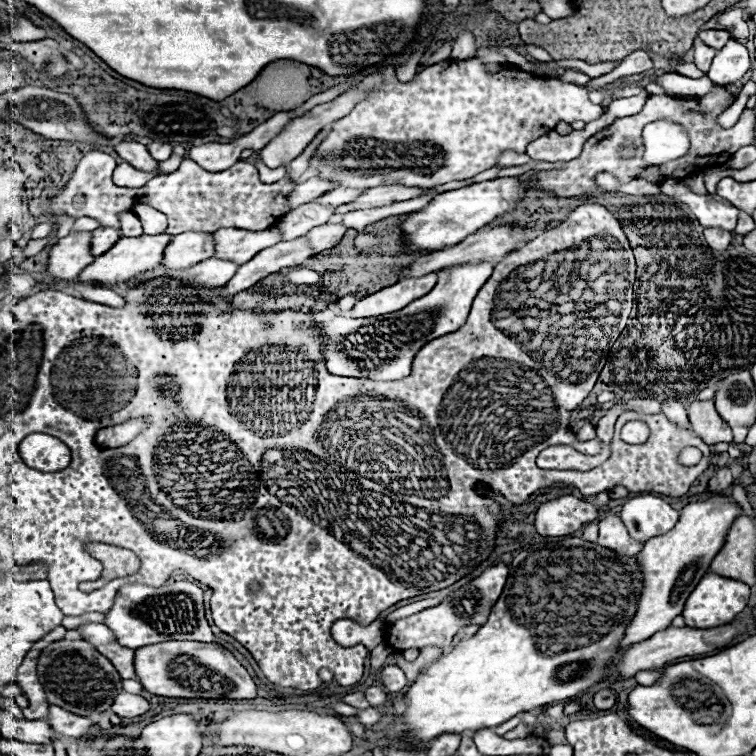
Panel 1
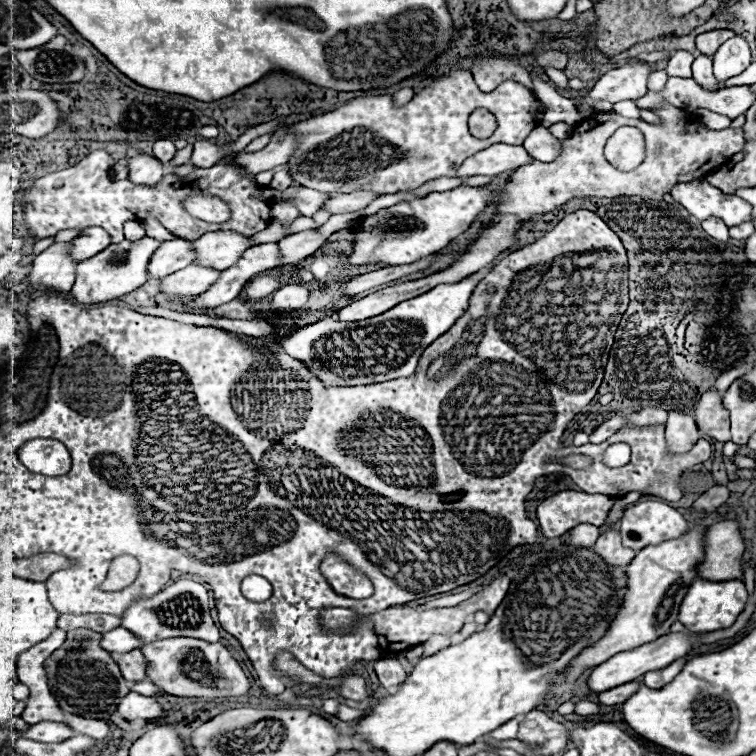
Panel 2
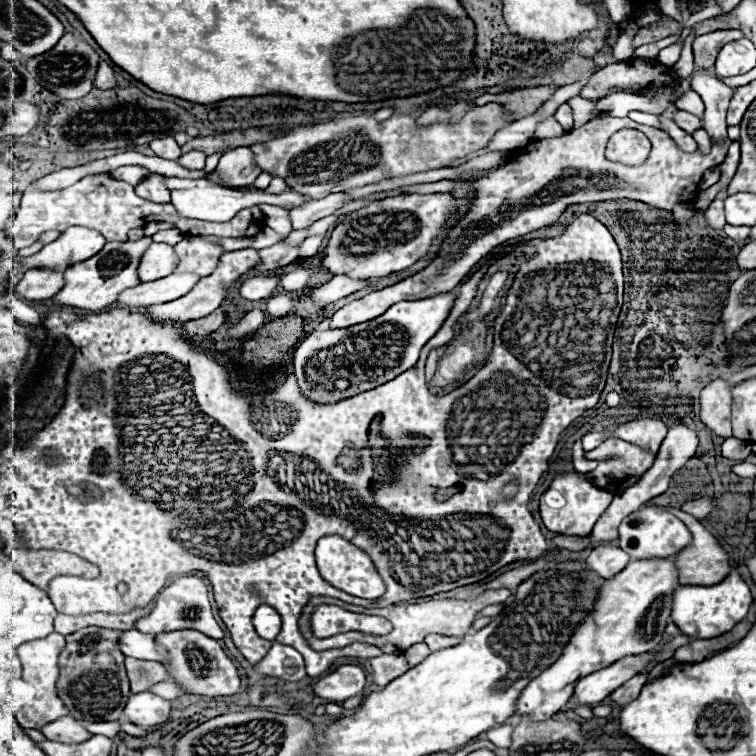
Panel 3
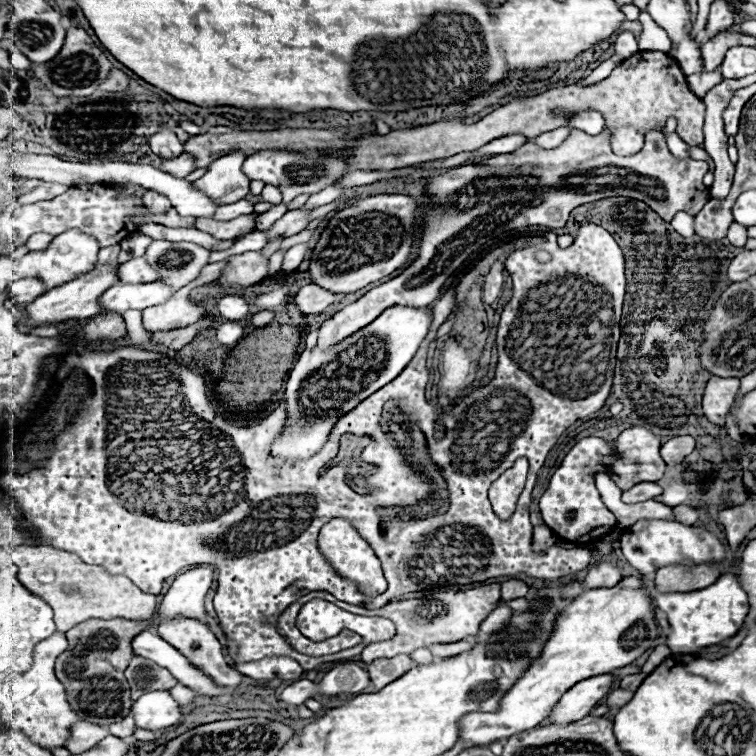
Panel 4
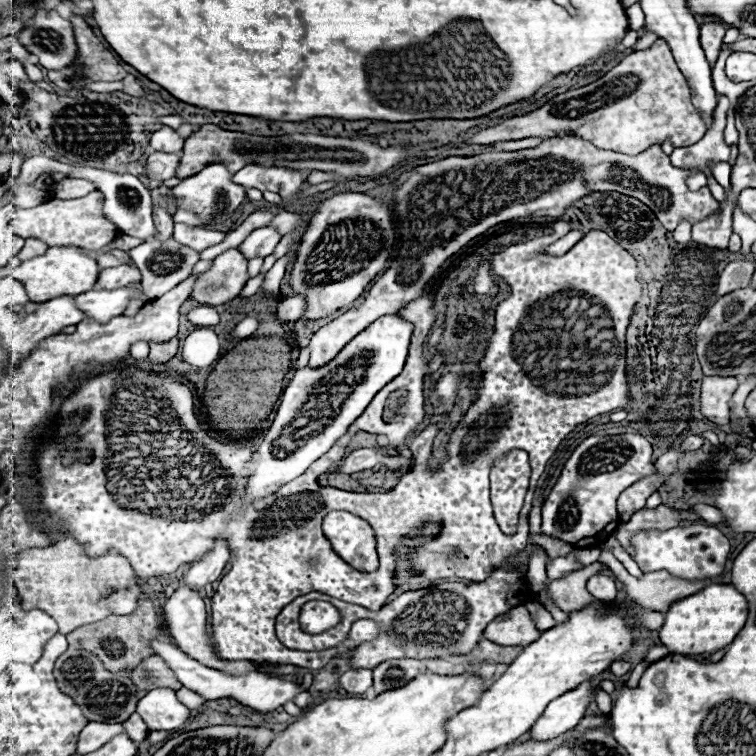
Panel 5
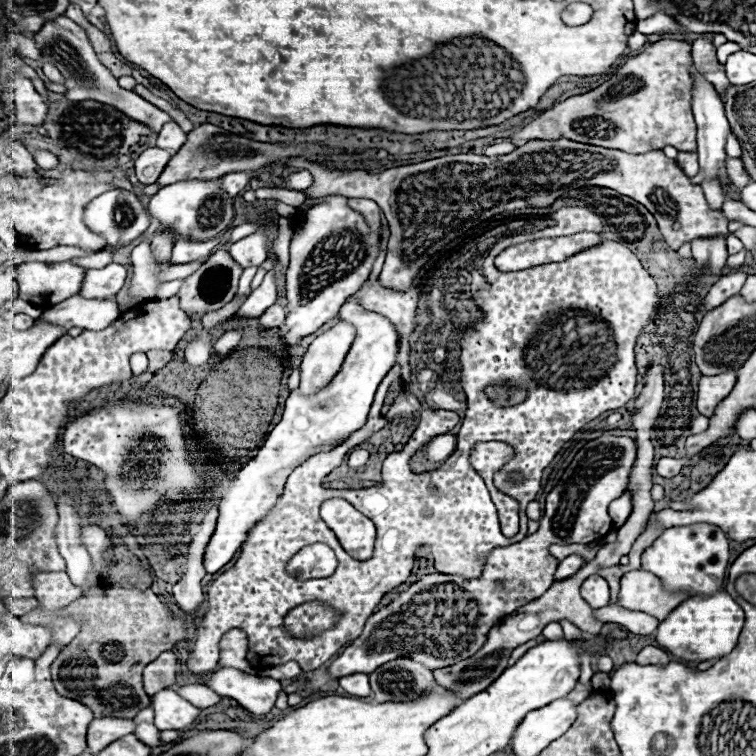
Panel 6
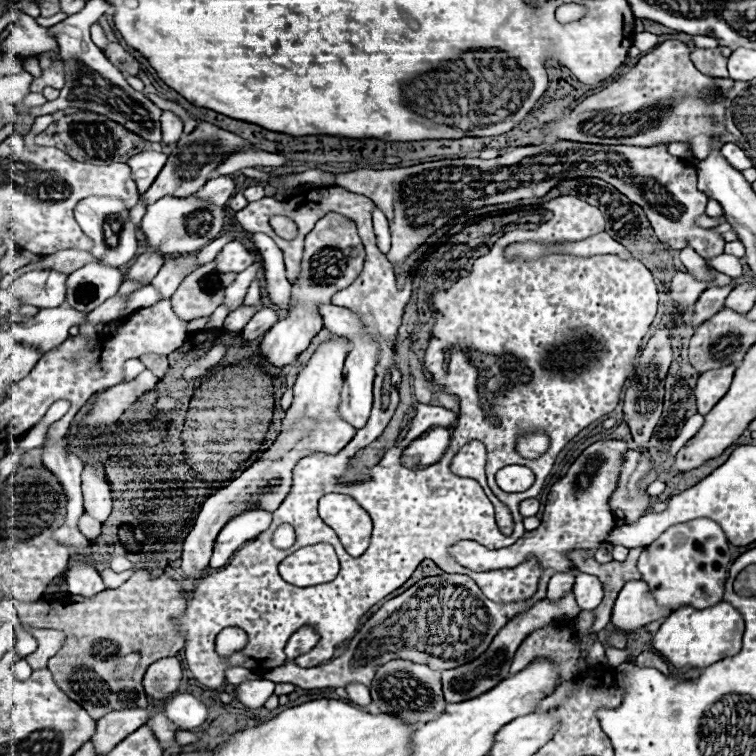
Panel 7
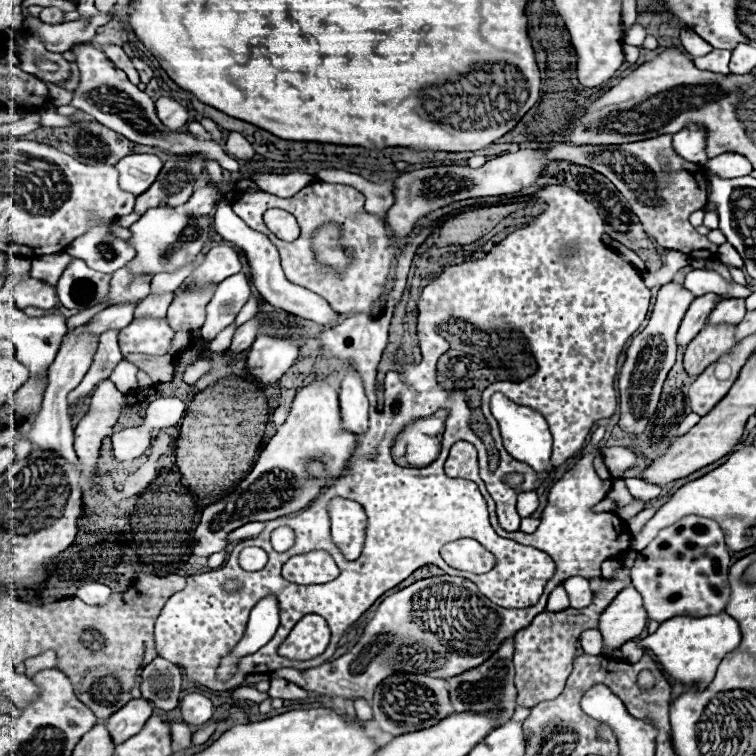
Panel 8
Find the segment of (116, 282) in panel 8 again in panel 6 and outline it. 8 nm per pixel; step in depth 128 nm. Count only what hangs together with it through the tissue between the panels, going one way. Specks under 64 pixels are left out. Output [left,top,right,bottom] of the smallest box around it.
[150,232,174,262]

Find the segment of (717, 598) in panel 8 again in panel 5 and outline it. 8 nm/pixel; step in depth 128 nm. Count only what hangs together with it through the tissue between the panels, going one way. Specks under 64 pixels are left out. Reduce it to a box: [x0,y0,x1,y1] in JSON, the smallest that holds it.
[632,524,730,580]

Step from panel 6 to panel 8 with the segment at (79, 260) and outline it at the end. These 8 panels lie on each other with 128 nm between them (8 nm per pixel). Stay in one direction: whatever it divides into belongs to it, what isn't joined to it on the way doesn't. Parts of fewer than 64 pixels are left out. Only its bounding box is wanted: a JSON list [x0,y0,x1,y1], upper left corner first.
[32,252,74,284]

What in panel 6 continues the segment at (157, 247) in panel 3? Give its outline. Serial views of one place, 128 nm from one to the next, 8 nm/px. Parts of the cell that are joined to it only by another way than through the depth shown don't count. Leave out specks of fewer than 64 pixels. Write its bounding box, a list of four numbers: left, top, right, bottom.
[78,264,126,300]

